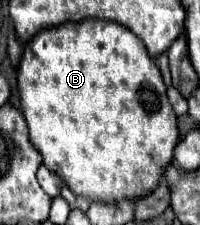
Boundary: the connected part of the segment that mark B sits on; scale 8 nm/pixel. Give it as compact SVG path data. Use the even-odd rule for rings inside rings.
M85 18L81 22L65 22L53 28L43 28L39 30L29 42L23 44L23 54L17 64L17 88L19 88L19 102L21 102L21 112L25 116L27 128L29 128L29 140L37 148L37 152L43 158L43 164L59 174L67 186L71 188L73 194L85 196L89 200L135 200L139 196L145 196L149 190L155 190L167 164L173 158L173 148L179 142L179 128L177 128L177 116L167 100L165 94L165 84L161 78L161 72L153 58L147 54L143 42L125 26L111 22L111 20L99 20L99 18Z

